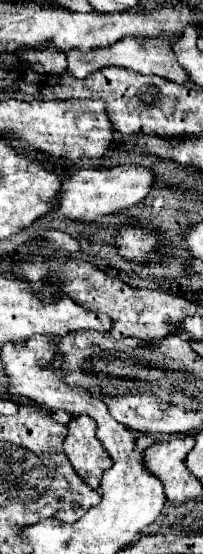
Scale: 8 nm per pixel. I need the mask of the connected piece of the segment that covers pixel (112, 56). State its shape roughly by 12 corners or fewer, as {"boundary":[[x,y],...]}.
{"boundary":[[125,37],[93,51],[69,49],[79,79],[111,65],[187,83],[169,41]]}

